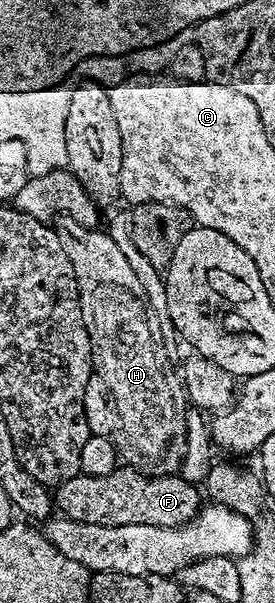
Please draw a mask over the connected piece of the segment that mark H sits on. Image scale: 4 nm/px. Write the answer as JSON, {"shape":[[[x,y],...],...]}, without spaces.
{"shape":[[[63,217],[58,220],[59,240],[73,265],[73,273],[79,290],[81,317],[91,342],[91,362],[94,374],[111,394],[111,406],[117,416],[117,423],[127,434],[127,443],[139,454],[142,466],[151,473],[175,473],[180,470],[180,462],[185,455],[185,440],[189,417],[183,412],[185,388],[178,370],[171,368],[167,360],[167,347],[159,322],[149,305],[145,285],[137,281],[133,265],[129,265],[125,253],[117,246],[117,241],[106,230],[92,229],[77,225],[77,221]]]}

